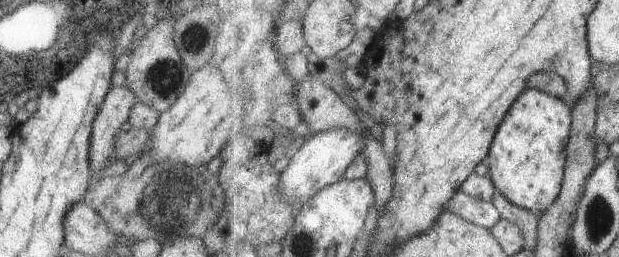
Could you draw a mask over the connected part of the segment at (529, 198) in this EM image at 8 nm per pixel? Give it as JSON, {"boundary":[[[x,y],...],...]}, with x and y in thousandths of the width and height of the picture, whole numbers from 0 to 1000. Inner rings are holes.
{"boundary":[[[851,342],[834,385],[809,475],[788,603],[793,696],[822,786],[872,840],[905,763],[924,471],[924,424],[911,389],[876,346]]]}

